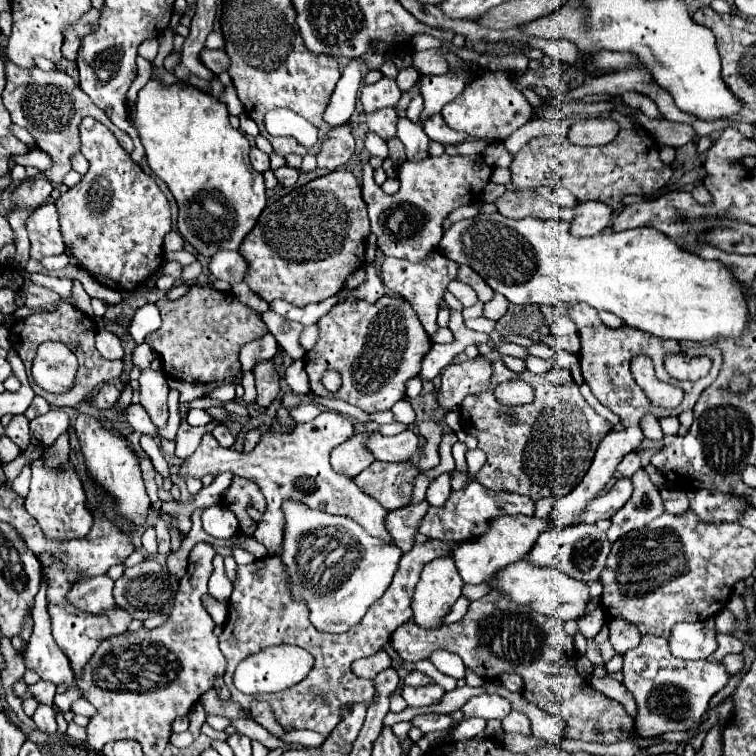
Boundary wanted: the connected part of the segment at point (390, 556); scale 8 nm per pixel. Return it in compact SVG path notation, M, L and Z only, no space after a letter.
M284 501L282 505L286 523L284 523L284 539L280 559L284 561L288 583L292 585L292 597L304 601L310 609L310 621L318 631L324 633L346 633L354 627L366 613L366 609L388 589L392 577L398 569L398 561L402 551L396 545L388 545L372 535L368 535L356 521L330 515L318 509L312 509L300 501Z

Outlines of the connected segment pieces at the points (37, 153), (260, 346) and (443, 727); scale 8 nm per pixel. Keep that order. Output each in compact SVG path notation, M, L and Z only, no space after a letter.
M34 149L34 151L24 153L24 155L15 155L10 159L14 161L16 165L22 165L24 167L26 167L26 165L34 165L34 167L40 169L40 173L46 171L46 169L52 165L52 159L50 159L44 151L40 151L40 149Z
M271 333L264 335L264 339L252 341L240 349L240 363L242 371L252 371L258 361L274 358L278 350L278 343Z
M428 713L428 715L414 717L412 719L412 725L416 725L422 733L448 731L454 725L454 719L450 715L442 715L442 713Z

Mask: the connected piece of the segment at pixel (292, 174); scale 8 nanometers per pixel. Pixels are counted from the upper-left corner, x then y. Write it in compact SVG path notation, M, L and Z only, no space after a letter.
M280 167L280 169L276 169L274 171L274 175L276 175L276 179L278 179L278 183L280 185L284 185L284 187L292 187L294 183L296 183L296 179L298 179L298 171L296 169L292 169L292 167Z

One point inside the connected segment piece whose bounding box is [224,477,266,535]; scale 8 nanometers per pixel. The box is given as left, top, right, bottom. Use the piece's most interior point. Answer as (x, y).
(241, 494)

